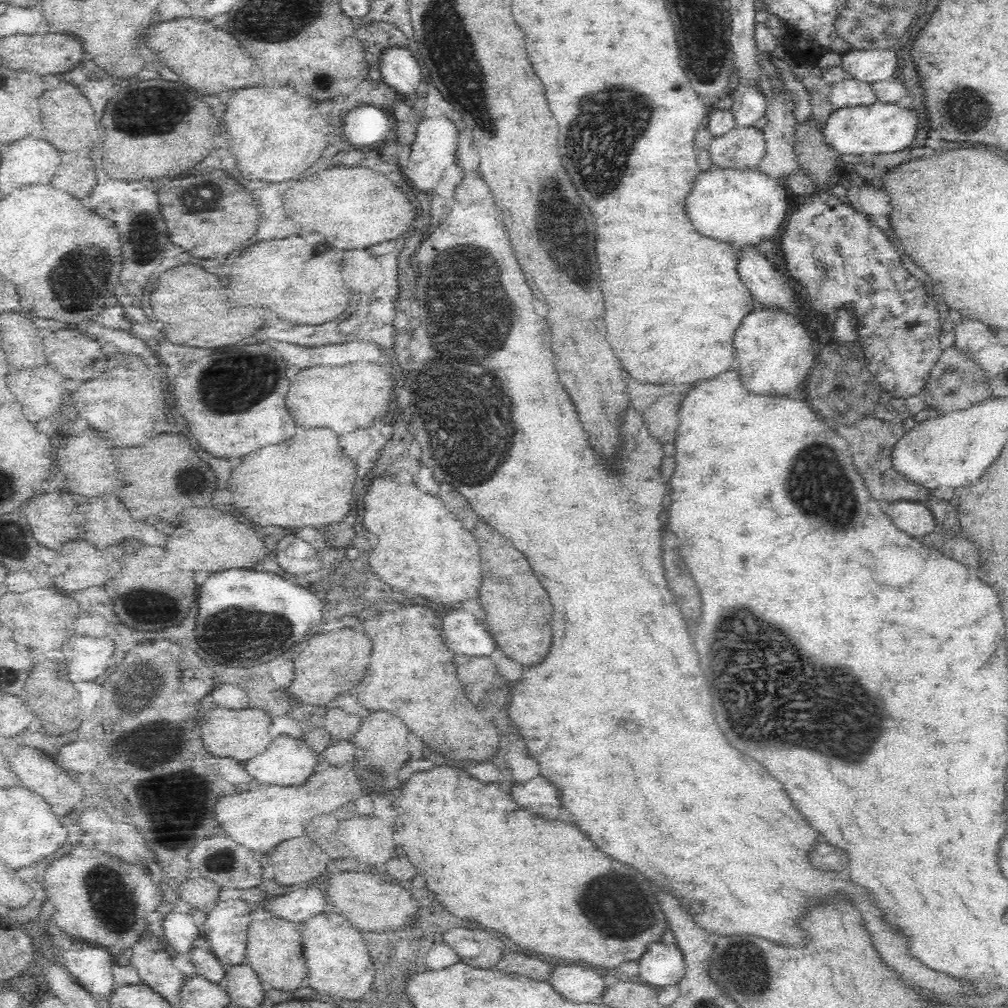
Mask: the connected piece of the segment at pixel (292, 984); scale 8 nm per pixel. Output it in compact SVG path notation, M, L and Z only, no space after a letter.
M278 917L251 919L246 933L245 962L256 971L261 982L270 982L272 988L295 991L306 976L305 958L300 944L300 934L292 922Z

